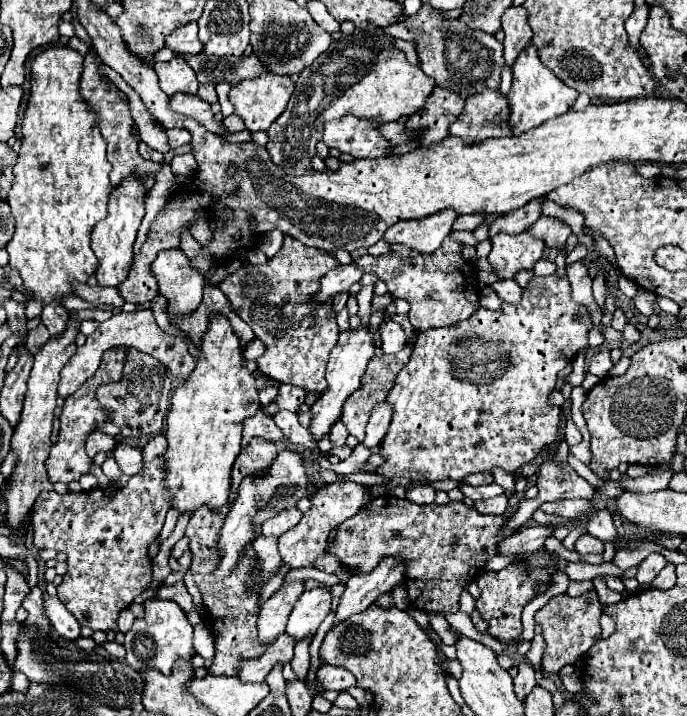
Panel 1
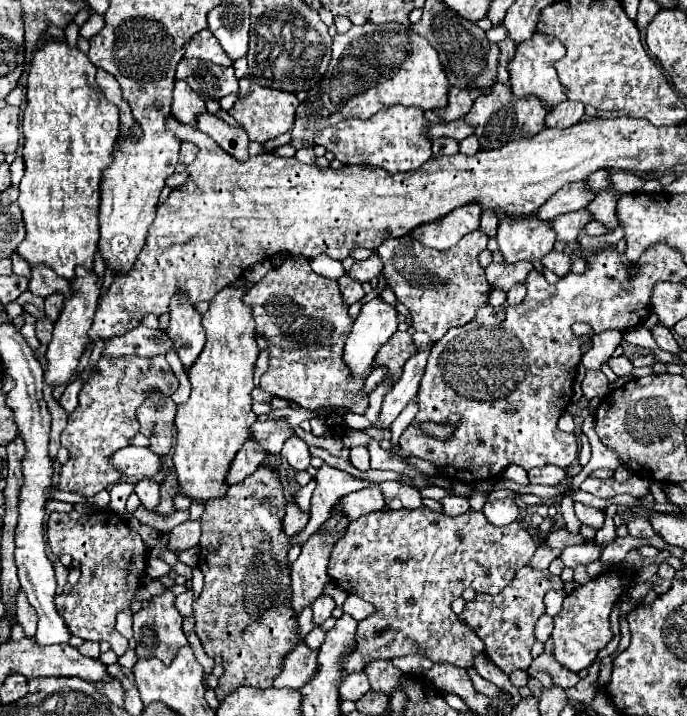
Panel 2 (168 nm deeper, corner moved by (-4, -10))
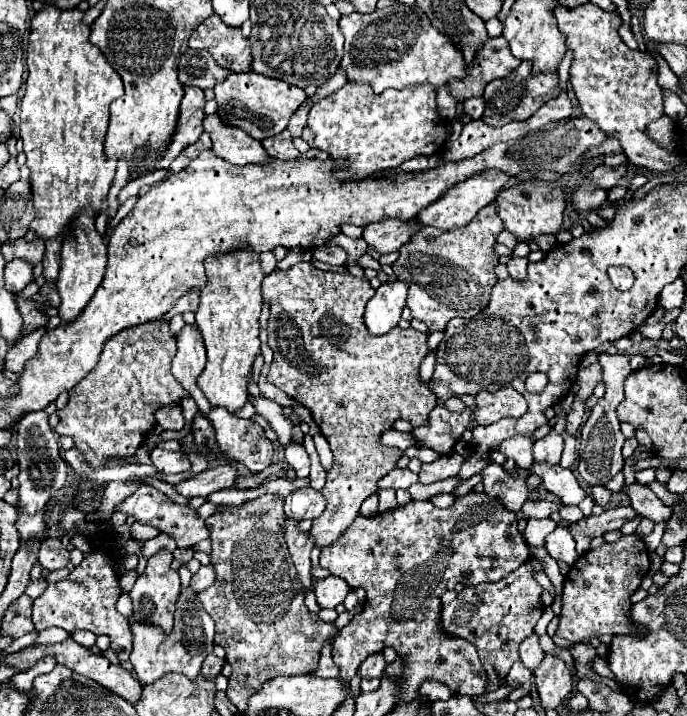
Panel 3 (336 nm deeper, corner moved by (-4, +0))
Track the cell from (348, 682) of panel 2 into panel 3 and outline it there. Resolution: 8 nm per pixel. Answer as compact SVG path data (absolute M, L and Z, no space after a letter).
M380 651L380 653L370 655L370 657L362 663L358 675L360 675L360 677L382 677L384 667L386 667L386 661L384 661L384 653Z

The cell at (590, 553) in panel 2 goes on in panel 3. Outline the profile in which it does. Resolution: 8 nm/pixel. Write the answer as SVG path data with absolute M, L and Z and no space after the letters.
M556 527L548 537L546 537L546 543L544 543L546 551L550 553L550 557L554 557L556 561L564 561L568 565L574 565L578 555L576 555L576 543L570 535L570 531L566 527Z

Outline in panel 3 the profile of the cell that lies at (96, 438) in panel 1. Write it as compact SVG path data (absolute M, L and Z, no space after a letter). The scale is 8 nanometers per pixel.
M152 449L152 463L160 473L184 473L190 471L190 461L180 451L164 451Z

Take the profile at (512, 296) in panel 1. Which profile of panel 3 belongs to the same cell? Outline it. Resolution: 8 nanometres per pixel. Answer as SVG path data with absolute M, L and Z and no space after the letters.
M510 257L508 261L508 271L514 279L522 281L526 277L526 265L528 265L528 259L526 257Z

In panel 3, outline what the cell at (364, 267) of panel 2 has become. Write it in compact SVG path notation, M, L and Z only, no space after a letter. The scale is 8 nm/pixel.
M390 219L390 221L378 221L370 223L364 227L364 239L368 245L372 245L380 255L398 251L404 243L410 241L410 237L420 231L424 225L416 221L416 227L410 227L410 221L400 221L400 219Z

